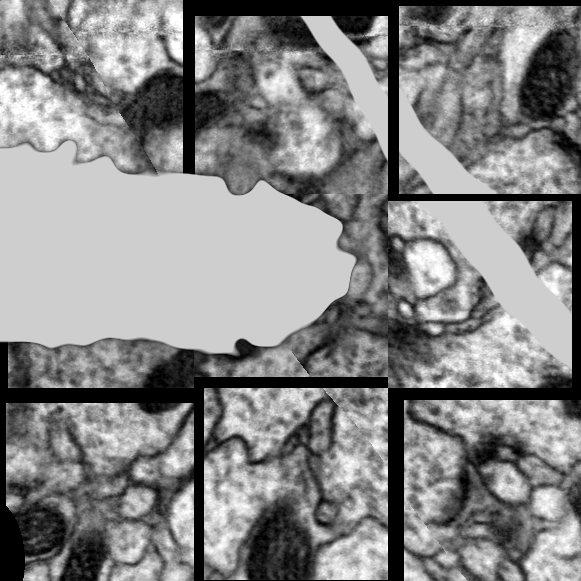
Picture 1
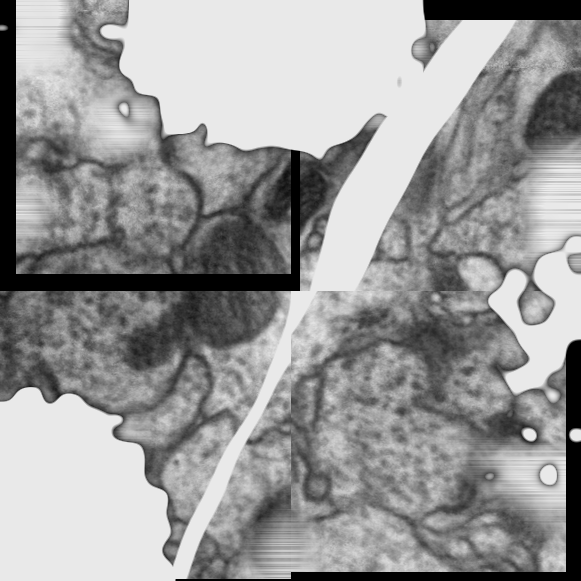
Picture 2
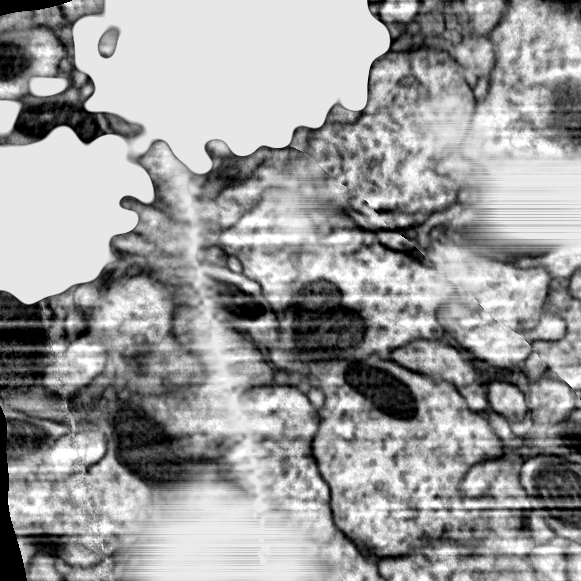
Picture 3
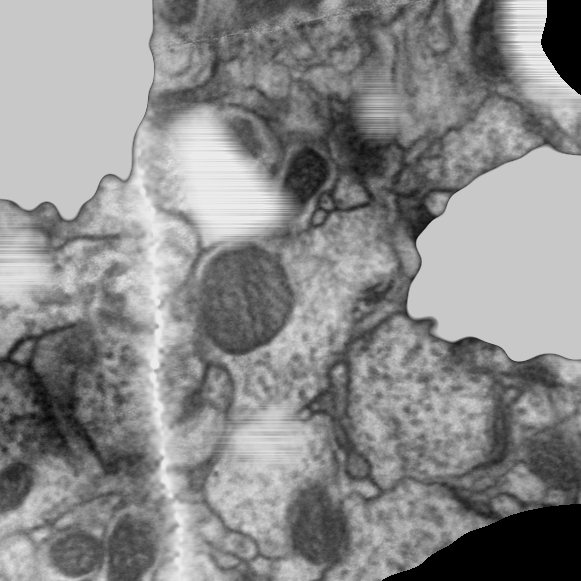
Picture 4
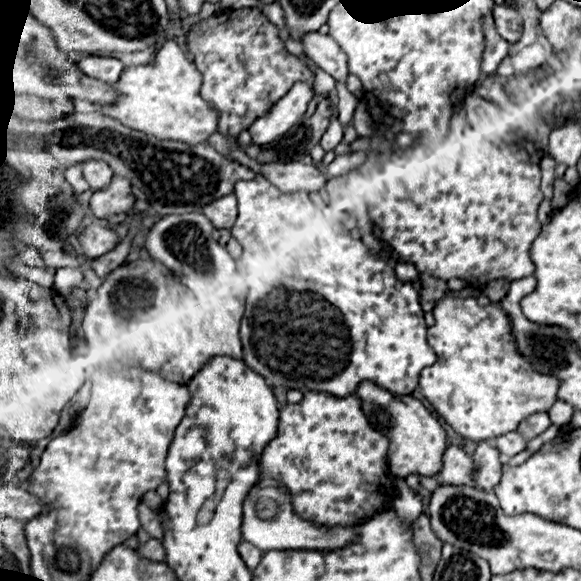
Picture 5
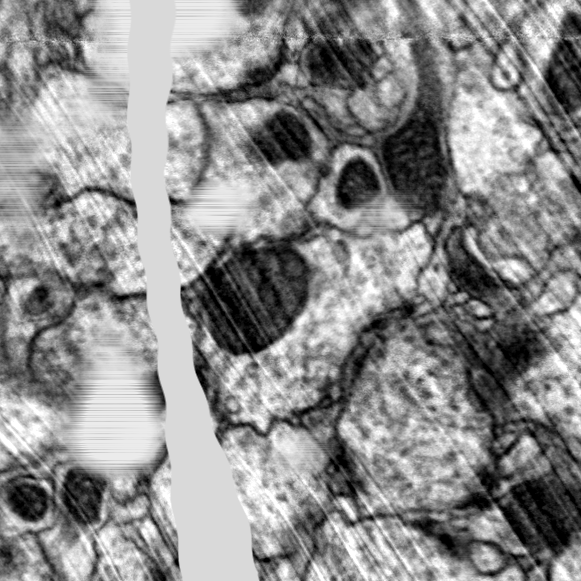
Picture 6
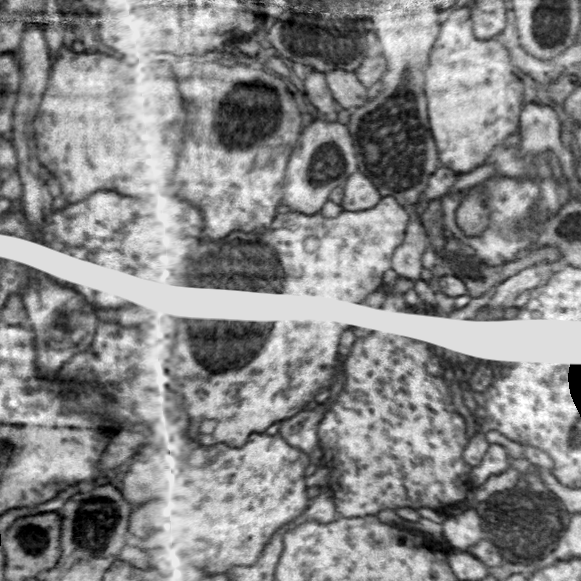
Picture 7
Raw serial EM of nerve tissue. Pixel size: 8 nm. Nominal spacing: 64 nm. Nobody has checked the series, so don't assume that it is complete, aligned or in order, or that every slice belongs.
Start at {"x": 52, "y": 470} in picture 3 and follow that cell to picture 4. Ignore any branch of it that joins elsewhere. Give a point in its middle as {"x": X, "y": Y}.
{"x": 172, "y": 52}

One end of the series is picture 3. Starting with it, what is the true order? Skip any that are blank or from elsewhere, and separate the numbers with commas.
3, 1, 2, 4, 5, 6, 7

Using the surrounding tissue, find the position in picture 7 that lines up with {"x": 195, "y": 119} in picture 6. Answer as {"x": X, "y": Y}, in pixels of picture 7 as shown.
{"x": 171, "y": 85}

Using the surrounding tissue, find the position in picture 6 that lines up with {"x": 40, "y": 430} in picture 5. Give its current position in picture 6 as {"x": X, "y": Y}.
{"x": 91, "y": 63}

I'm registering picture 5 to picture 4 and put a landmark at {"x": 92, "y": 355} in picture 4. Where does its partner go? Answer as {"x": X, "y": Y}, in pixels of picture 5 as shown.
{"x": 279, "y": 491}

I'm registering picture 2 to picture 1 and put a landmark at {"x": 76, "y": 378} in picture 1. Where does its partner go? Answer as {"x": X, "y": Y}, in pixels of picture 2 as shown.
{"x": 56, "y": 341}

